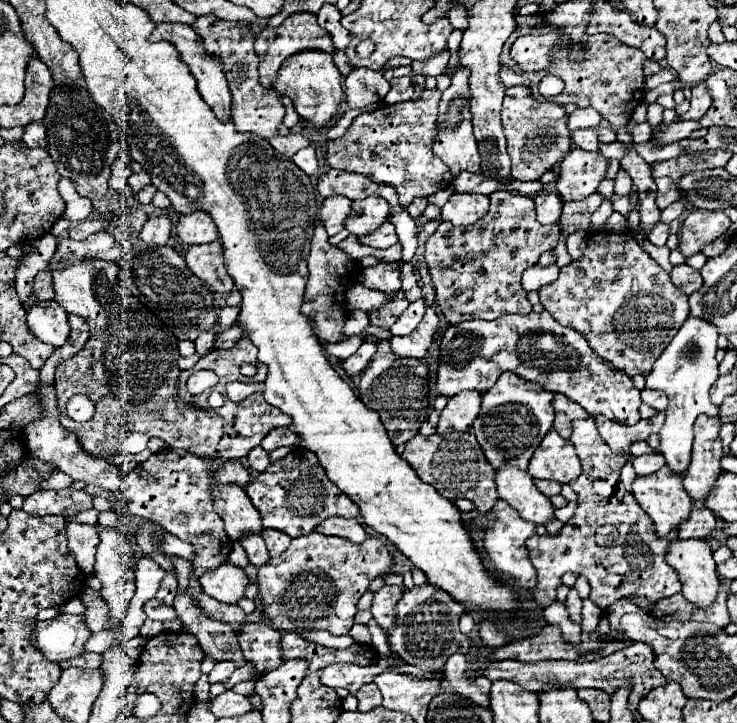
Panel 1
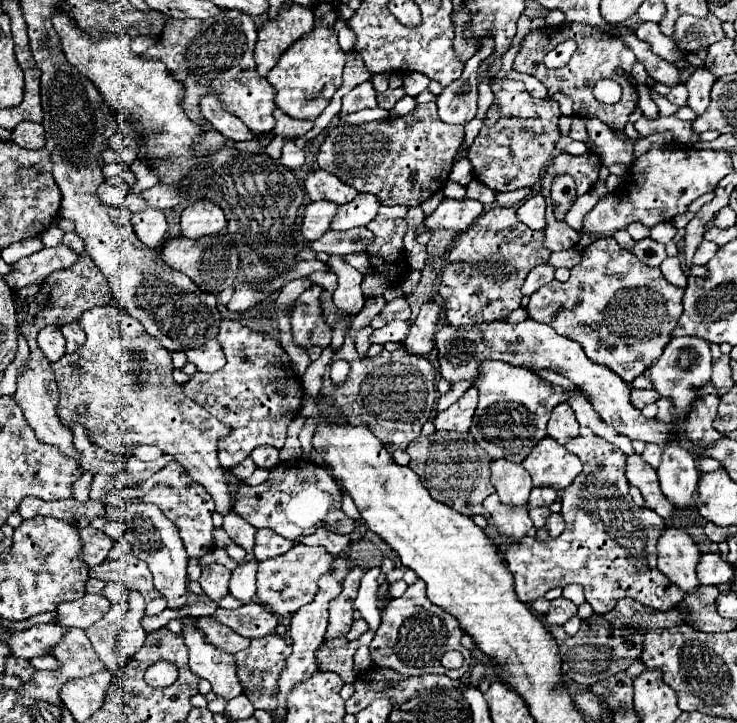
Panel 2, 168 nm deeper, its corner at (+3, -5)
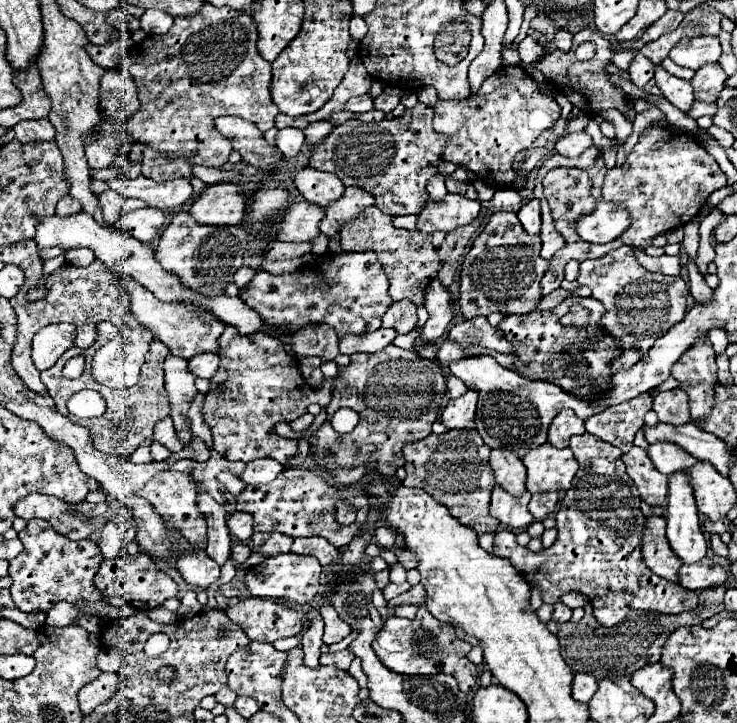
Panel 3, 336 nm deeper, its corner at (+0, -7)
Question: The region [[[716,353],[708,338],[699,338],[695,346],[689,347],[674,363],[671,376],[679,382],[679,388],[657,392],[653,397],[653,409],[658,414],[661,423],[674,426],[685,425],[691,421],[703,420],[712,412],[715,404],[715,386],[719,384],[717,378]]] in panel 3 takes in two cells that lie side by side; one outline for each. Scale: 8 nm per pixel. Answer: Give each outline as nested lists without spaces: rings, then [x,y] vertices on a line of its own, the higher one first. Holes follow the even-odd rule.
[[[699,338],[671,368],[671,376],[679,382],[679,388],[688,393],[692,421],[707,418],[715,404],[715,386],[719,384],[715,358],[710,340]]]
[[[680,388],[657,392],[653,397],[653,409],[661,423],[680,426],[692,421],[688,393]]]

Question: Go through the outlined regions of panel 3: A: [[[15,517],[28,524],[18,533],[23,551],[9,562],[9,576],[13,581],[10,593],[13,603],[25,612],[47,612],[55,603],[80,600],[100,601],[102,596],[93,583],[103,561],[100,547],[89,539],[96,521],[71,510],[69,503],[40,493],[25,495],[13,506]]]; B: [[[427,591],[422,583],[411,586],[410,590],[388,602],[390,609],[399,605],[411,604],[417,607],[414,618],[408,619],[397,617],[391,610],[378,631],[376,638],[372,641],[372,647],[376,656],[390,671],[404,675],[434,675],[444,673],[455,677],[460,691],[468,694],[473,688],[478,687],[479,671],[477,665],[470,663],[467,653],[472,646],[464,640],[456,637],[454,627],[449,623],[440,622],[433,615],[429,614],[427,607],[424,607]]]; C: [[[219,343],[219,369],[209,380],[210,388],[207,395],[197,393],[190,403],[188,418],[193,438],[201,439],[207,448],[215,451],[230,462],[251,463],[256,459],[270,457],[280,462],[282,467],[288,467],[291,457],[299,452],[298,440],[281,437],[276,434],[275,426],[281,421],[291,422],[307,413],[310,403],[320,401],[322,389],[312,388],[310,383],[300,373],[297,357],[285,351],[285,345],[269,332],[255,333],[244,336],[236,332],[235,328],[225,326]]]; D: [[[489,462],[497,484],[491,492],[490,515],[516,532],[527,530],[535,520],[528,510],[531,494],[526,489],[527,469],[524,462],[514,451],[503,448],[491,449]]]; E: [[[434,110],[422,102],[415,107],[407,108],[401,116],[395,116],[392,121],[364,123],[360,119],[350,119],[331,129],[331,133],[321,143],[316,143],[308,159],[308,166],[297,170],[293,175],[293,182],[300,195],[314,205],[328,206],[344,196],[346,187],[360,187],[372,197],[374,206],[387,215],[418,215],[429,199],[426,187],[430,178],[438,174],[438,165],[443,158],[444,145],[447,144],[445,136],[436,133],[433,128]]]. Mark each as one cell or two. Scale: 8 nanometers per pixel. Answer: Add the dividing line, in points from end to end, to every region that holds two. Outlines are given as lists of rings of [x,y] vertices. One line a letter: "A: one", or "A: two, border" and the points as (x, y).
A: two, border (26, 521), (34, 517), (43, 518), (60, 534), (72, 540), (88, 538)
B: one
C: two, border (206, 395), (200, 410), (204, 421), (211, 431), (213, 447)
D: two, border (497, 485), (499, 484), (510, 494), (515, 495), (521, 494), (526, 490)
E: two, border (308, 166), (312, 166), (317, 170), (334, 173), (345, 187)

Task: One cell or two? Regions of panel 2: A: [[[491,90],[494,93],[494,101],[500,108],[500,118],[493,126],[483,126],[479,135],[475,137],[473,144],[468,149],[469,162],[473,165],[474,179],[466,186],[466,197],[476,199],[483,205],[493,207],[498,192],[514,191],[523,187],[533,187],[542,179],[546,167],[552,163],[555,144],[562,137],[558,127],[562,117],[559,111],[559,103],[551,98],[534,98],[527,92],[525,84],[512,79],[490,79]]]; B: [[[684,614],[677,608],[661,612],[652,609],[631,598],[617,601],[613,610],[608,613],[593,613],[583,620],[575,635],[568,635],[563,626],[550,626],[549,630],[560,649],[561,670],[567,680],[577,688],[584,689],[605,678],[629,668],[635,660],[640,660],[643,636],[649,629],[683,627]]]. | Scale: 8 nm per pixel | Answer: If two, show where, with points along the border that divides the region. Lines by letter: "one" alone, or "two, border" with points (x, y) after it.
A: two, border (474, 179), (477, 178), (482, 183), (498, 191)
B: one

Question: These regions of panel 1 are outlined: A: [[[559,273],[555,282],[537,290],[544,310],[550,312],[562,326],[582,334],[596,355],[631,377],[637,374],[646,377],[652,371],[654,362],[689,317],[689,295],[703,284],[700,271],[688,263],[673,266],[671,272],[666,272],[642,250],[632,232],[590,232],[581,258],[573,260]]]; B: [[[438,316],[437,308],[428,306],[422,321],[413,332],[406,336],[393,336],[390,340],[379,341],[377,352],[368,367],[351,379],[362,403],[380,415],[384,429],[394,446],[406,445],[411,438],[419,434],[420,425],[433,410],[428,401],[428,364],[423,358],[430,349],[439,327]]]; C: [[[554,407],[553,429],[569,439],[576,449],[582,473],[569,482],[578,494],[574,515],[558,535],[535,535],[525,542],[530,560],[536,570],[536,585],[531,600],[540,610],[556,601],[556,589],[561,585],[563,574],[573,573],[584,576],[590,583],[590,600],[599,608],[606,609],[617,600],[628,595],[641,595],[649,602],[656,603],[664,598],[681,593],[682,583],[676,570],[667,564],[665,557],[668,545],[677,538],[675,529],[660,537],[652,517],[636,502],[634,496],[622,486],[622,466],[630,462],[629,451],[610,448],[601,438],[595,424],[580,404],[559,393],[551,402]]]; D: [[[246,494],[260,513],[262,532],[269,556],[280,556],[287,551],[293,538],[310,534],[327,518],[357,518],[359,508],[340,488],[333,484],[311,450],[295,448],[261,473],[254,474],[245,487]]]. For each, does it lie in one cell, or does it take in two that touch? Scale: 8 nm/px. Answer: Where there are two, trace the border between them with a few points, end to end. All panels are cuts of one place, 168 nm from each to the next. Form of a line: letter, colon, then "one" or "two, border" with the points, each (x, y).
A: two, border (669, 273), (669, 278), (688, 295)
B: two, border (389, 340), (391, 349), (397, 355), (422, 359)
C: two, border (589, 415), (577, 418), (571, 423), (572, 430), (569, 439)
D: two, border (263, 529), (279, 529), (292, 538)

